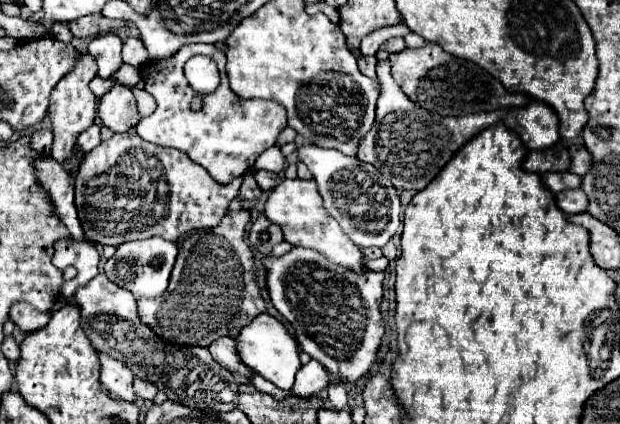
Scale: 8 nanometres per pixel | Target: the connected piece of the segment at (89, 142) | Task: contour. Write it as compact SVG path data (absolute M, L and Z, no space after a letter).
M91 125L87 131L83 131L81 135L79 135L79 139L77 139L77 145L83 149L83 153L89 153L93 147L97 147L99 145L99 125Z

